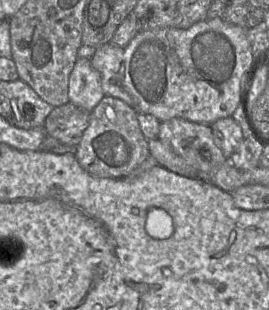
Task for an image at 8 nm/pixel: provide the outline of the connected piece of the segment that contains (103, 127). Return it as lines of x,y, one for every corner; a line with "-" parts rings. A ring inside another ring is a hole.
104,95
90,114
90,123
77,147
76,158
81,167
95,177
122,178
148,158
148,141
141,130
138,112
123,100

